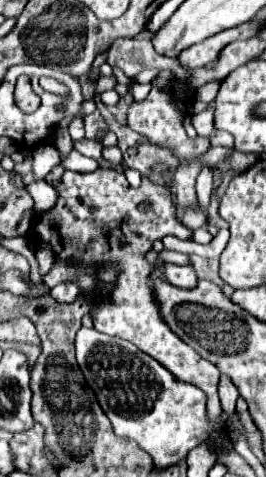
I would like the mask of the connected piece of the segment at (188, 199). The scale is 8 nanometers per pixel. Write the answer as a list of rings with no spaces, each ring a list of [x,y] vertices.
[[[162,70],[152,82],[152,90],[144,102],[134,102],[128,108],[128,126],[142,134],[150,144],[162,146],[172,150],[172,154],[178,158],[178,168],[172,178],[172,194],[176,204],[176,214],[182,218],[188,210],[194,210],[198,206],[196,198],[196,178],[202,172],[200,156],[210,148],[208,138],[190,138],[184,130],[184,116],[188,116],[188,104],[194,100],[194,90],[188,80],[180,80],[174,76],[172,70]]]

